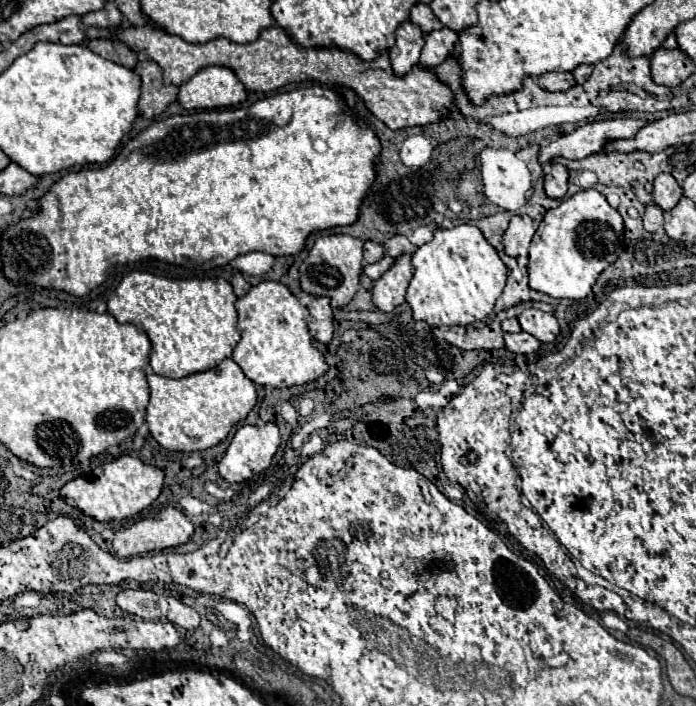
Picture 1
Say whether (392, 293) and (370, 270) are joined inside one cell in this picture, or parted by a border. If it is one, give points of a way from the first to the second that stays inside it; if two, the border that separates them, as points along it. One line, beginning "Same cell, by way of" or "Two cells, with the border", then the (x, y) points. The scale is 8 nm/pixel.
Two cells, with the border (372, 281), (382, 277), (394, 265), (396, 258)

